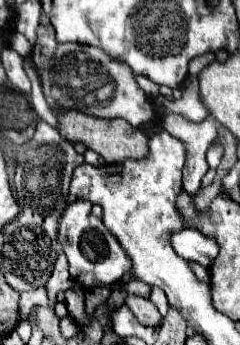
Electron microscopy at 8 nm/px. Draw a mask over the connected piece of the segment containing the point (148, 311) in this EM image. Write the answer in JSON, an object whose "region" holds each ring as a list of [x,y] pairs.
{"region":[[[126,296],[126,306],[134,312],[134,316],[142,324],[146,324],[146,326],[160,326],[162,316],[158,314],[156,306],[148,298],[142,298],[142,296]]]}

